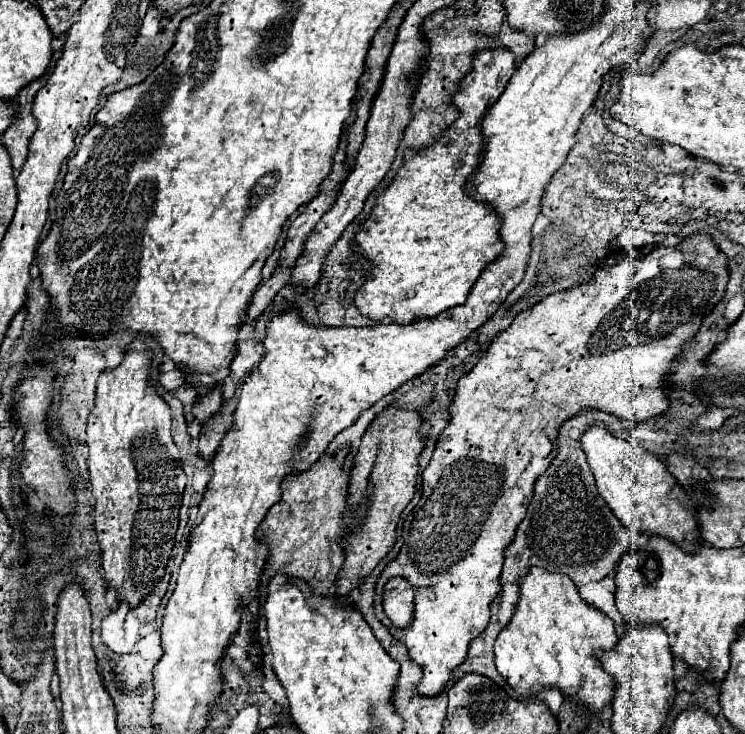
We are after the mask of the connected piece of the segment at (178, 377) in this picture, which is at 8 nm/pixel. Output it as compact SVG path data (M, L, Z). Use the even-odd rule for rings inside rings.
M171 369L171 371L159 375L159 383L165 389L177 389L177 387L181 387L183 385L183 379L185 379L183 369Z

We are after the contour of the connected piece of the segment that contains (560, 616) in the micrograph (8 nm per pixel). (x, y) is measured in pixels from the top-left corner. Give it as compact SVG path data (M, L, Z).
M531 567L529 573L521 579L521 597L517 603L517 611L509 625L499 633L495 641L495 665L503 679L523 697L535 697L541 689L559 689L565 697L577 699L577 703L585 705L591 713L599 713L615 693L613 677L603 669L601 661L597 659L597 651L607 651L617 645L617 635L613 621L589 607L581 597L577 587L567 575L549 573L539 567Z

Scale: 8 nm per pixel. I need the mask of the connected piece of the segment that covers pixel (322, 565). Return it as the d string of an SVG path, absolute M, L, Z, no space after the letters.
M323 455L317 463L309 467L305 473L295 473L283 479L281 491L283 497L277 505L273 505L257 529L257 539L269 547L267 559L271 565L267 567L269 579L277 573L285 573L293 579L303 579L313 595L329 595L333 581L337 579L337 569L341 569L341 553L337 553L337 533L341 533L341 517L345 515L345 501L347 501L347 481L349 481L349 463L341 463L333 455Z

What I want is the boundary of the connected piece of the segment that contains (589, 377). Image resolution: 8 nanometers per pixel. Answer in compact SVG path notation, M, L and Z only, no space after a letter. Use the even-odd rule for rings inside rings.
M695 233L689 239L685 239L679 249L665 249L663 245L657 245L647 257L617 257L617 265L599 269L595 273L595 277L589 283L577 285L569 291L563 293L555 293L545 297L543 301L539 301L535 307L531 307L529 311L519 313L513 323L493 339L493 343L489 345L487 355L465 375L459 379L457 385L457 393L449 405L449 413L451 413L451 421L449 425L439 433L437 439L437 447L433 451L433 457L427 465L427 469L423 471L423 493L421 493L421 501L415 505L415 509L411 511L411 515L405 519L403 525L403 549L397 555L397 559L393 563L389 563L385 567L385 571L381 573L377 585L375 585L375 615L377 619L389 629L389 633L403 641L409 649L409 657L419 663L423 667L423 679L419 683L419 693L421 695L437 695L449 681L449 675L455 667L459 667L465 657L467 657L467 649L469 643L481 633L485 631L485 627L489 625L489 605L491 601L497 597L497 593L501 591L501 583L499 583L499 575L503 569L503 549L513 541L517 525L523 521L527 505L533 499L533 485L539 479L539 475L545 473L545 469L549 467L549 463L557 457L557 435L559 435L559 427L569 421L571 417L577 417L579 413L583 413L585 409L599 409L605 413L611 413L615 417L627 419L631 423L641 423L647 421L663 411L669 409L669 401L665 399L665 375L667 369L675 363L677 355L681 353L681 345L689 339L695 337L703 317L721 301L721 297L725 295L725 287L729 281L729 269L727 269L727 257L717 249L717 245L713 243L713 239L709 235L701 235ZM391 577L403 577L407 579L413 589L415 589L415 613L413 613L413 621L409 627L399 629L399 627L391 627L391 621L387 619L385 611L383 611L383 587Z

